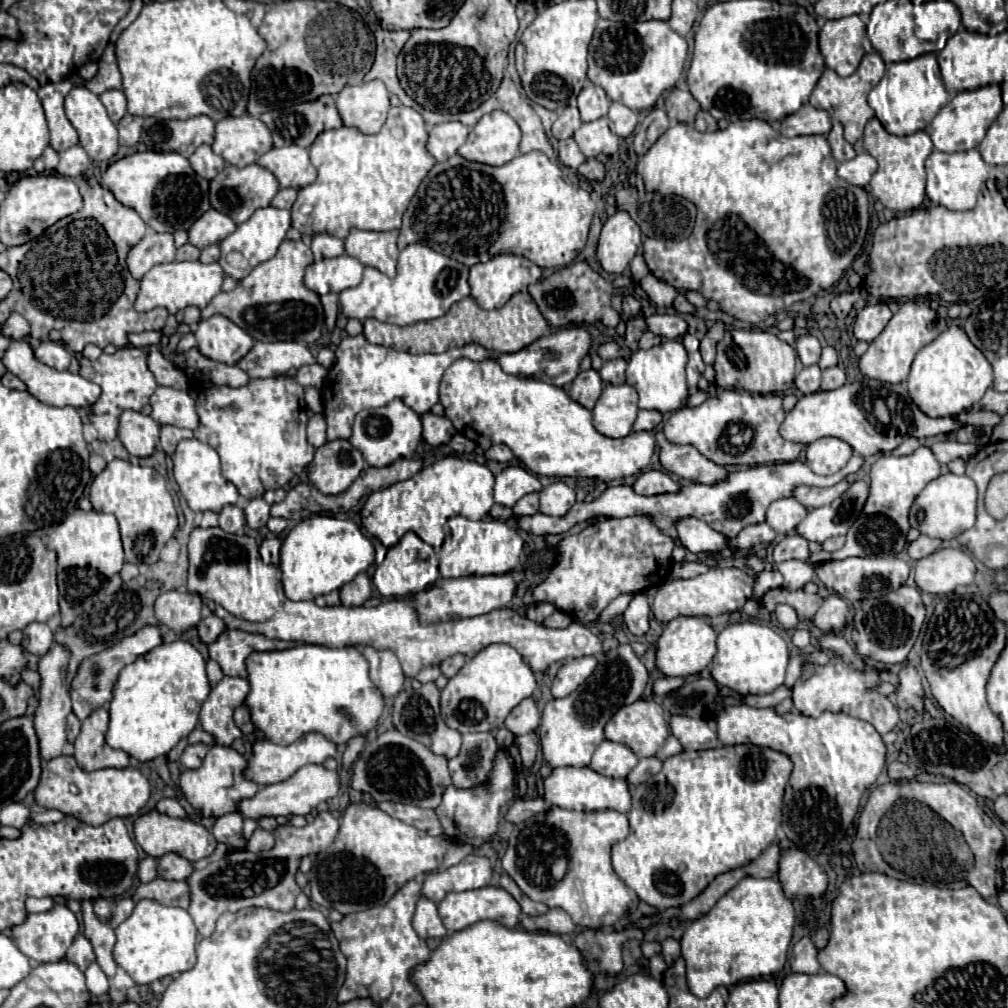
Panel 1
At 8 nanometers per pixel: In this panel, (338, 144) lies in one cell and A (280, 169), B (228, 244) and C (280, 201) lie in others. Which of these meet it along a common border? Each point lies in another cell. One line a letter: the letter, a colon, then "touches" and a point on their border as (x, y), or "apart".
A: touches (315, 171)
B: touches (290, 218)
C: touches (294, 201)

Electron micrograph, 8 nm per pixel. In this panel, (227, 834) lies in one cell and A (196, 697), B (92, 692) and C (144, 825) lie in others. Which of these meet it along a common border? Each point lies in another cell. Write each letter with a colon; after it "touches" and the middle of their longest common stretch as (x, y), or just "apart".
A: apart
B: apart
C: touches (213, 837)

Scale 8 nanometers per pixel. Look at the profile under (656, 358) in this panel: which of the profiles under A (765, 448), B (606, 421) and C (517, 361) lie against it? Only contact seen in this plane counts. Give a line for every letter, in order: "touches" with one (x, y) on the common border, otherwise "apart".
A: touches (676, 409)
B: touches (636, 393)
C: apart

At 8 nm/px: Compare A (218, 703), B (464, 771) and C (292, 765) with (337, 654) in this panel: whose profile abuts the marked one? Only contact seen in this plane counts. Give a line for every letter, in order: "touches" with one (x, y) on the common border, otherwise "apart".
A: touches (248, 691)
B: apart
C: touches (301, 736)

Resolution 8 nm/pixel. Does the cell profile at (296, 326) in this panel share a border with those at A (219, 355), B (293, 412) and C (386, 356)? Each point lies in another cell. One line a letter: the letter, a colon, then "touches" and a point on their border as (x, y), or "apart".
A: touches (234, 322)
B: apart
C: apart

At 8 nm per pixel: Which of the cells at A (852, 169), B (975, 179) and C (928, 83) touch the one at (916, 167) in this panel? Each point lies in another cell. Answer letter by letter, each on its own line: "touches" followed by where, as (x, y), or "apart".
A: touches (876, 162)
B: touches (925, 171)
C: touches (895, 134)

